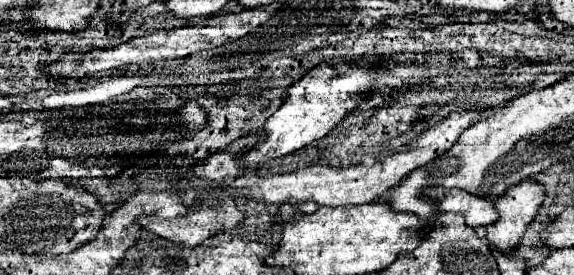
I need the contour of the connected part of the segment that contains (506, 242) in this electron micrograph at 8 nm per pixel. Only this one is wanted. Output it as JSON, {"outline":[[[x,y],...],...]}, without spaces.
{"outline":[[[528,180],[518,186],[510,186],[506,194],[496,200],[496,210],[500,214],[498,222],[486,226],[486,240],[502,254],[510,256],[520,244],[528,224],[534,220],[540,204],[544,200],[544,186]]]}

